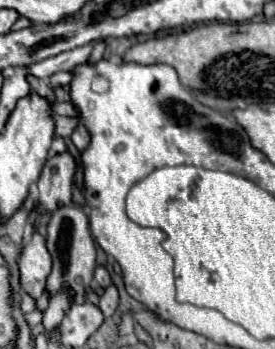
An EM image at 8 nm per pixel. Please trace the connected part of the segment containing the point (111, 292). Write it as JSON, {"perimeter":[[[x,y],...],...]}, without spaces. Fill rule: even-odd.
{"perimeter":[[[111,285],[111,287],[105,289],[105,293],[103,293],[103,297],[101,297],[101,303],[99,303],[99,309],[101,309],[101,313],[105,315],[105,319],[115,313],[117,305],[119,305],[119,295],[117,295],[115,285]]]}

